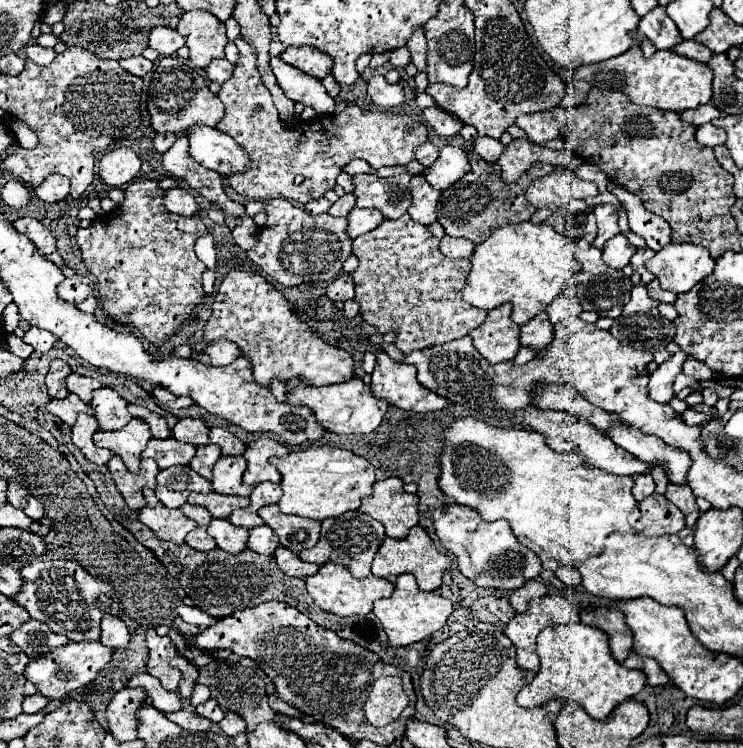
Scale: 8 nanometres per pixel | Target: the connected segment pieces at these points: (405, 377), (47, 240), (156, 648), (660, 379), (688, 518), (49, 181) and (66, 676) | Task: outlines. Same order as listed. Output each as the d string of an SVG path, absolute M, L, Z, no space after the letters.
M385 351L377 353L377 365L373 369L371 393L373 397L389 401L389 405L409 409L415 413L437 411L447 405L447 399L425 389L417 381L413 365L399 365Z
M21 217L21 219L13 221L13 225L15 225L15 229L17 229L19 233L27 235L27 237L33 241L33 245L37 247L37 251L39 251L41 257L53 261L59 269L65 267L63 257L57 253L55 237L51 235L51 231L49 231L41 221L37 221L37 219L33 219L33 217Z
M155 629L147 631L147 647L149 647L149 663L147 671L161 681L167 691L175 691L183 673L173 669L169 661L177 655L177 647L169 637L159 637Z
M677 351L671 355L669 361L661 363L651 375L649 375L649 397L657 403L667 403L673 393L673 381L683 371L683 363L687 361L687 353Z
M669 483L667 491L665 491L665 497L669 501L673 501L683 511L685 525L693 527L697 517L699 517L699 507L695 503L695 495L691 493L691 487L689 485L673 485L673 483Z
M51 175L39 187L35 187L35 195L47 203L61 201L69 197L69 179L63 175Z
M87 641L87 643L69 643L59 647L43 657L31 659L25 667L25 679L31 681L37 691L49 699L63 699L69 691L75 691L97 677L97 673L109 663L113 649L107 649L101 641Z

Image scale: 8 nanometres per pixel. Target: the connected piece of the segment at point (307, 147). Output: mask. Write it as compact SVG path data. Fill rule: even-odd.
M241 35L235 39L235 45L239 49L239 61L235 65L233 75L221 85L219 99L225 105L225 115L219 121L217 129L221 133L231 135L253 159L251 169L245 173L229 177L229 185L233 189L249 199L275 199L275 197L285 197L293 203L309 203L313 199L323 197L327 189L335 187L335 179L341 173L341 169L351 161L351 159L365 159L373 169L385 167L385 165L407 165L413 161L413 151L417 145L421 145L427 139L427 127L419 121L413 121L407 115L391 113L391 111L365 111L357 105L349 105L343 113L339 115L325 115L325 117L315 117L311 123L297 123L295 127L287 127L283 121L279 121L277 109L271 101L269 89L263 85L259 71L257 71L257 57L255 57L255 47L247 43ZM303 175L305 183L295 185L293 177Z

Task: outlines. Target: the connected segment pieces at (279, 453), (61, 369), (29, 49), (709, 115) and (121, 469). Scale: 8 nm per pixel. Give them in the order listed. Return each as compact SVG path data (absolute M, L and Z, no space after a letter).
M257 439L251 445L247 445L245 451L245 459L247 459L247 471L243 475L243 481L247 485L259 485L263 481L271 481L271 483L279 483L281 481L281 473L269 463L271 457L285 457L289 453L289 449L275 441L275 439Z
M55 359L51 363L51 369L47 373L47 389L49 389L49 395L51 397L57 397L57 399L63 399L69 395L67 387L65 387L65 379L67 375L71 373L71 367L61 361L61 359Z
M27 45L25 47L25 55L31 59L31 61L35 61L37 65L49 65L53 59L55 59L55 51L53 49L45 49L45 47L41 47L41 45Z
M711 103L701 105L697 109L687 109L687 111L681 113L681 119L693 123L695 127L711 123L713 119L719 119L719 117L723 117L723 113L719 113L719 109L715 109L715 105L711 105Z
M113 455L111 461L107 463L109 471L111 471L111 477L119 489L119 493L125 497L125 503L131 507L131 509L141 509L145 505L145 499L143 499L143 487L151 487L155 489L157 481L155 481L155 475L159 473L159 465L155 465L155 461L151 459L143 459L141 461L141 471L139 473L131 473L123 459L119 455Z

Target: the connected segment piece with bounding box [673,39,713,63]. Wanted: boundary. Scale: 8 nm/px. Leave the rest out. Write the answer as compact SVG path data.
M689 39L689 41L681 41L679 45L675 45L673 49L677 55L683 55L683 57L689 57L689 59L695 59L695 61L701 61L701 63L707 63L711 59L711 51L703 45L699 45L697 41Z

